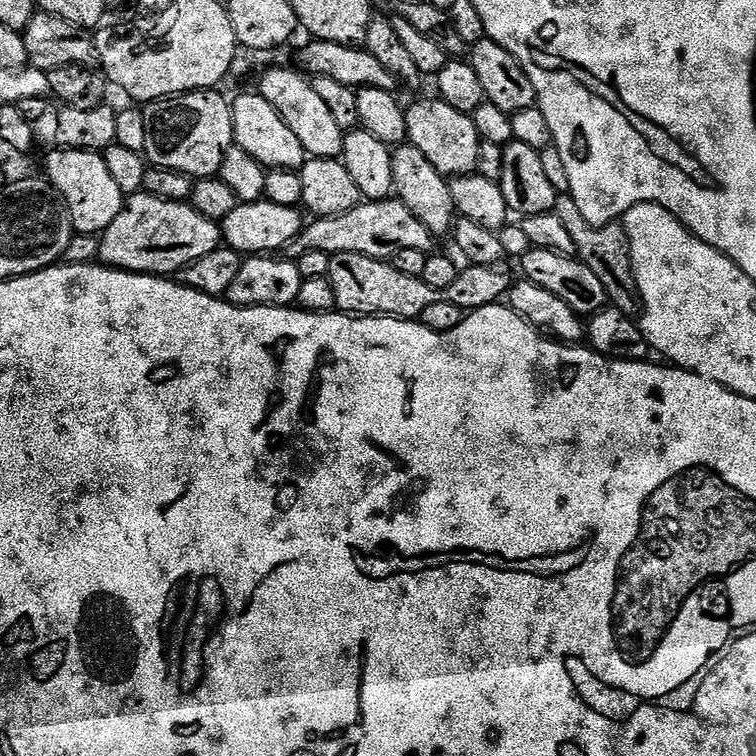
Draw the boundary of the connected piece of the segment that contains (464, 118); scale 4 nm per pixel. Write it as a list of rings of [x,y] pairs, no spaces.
[[[433,98],[420,100],[417,104],[409,103],[404,117],[408,127],[407,143],[422,150],[434,170],[438,170],[445,178],[471,176],[476,172],[482,141],[469,113],[454,110],[454,106],[445,100]]]

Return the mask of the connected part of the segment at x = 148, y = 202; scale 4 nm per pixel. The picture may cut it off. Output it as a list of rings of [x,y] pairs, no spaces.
[[[143,190],[134,196],[127,197],[126,206],[114,218],[114,222],[100,236],[99,259],[107,267],[118,268],[122,272],[138,272],[141,276],[171,277],[180,272],[188,264],[198,262],[198,258],[206,258],[215,248],[221,247],[222,228],[217,221],[202,218],[191,203],[182,200],[163,200],[154,198]]]

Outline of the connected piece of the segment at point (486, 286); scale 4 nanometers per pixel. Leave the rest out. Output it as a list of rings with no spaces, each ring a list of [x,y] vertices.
[[[340,254],[332,257],[328,281],[334,287],[336,307],[345,315],[394,316],[397,319],[419,319],[426,307],[442,299],[450,301],[465,312],[499,303],[509,292],[512,278],[501,269],[467,265],[454,284],[443,293],[426,286],[421,277],[398,274],[389,261],[372,259],[362,254]]]

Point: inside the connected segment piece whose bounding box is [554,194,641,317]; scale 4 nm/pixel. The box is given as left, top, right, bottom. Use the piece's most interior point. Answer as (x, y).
(606, 250)

